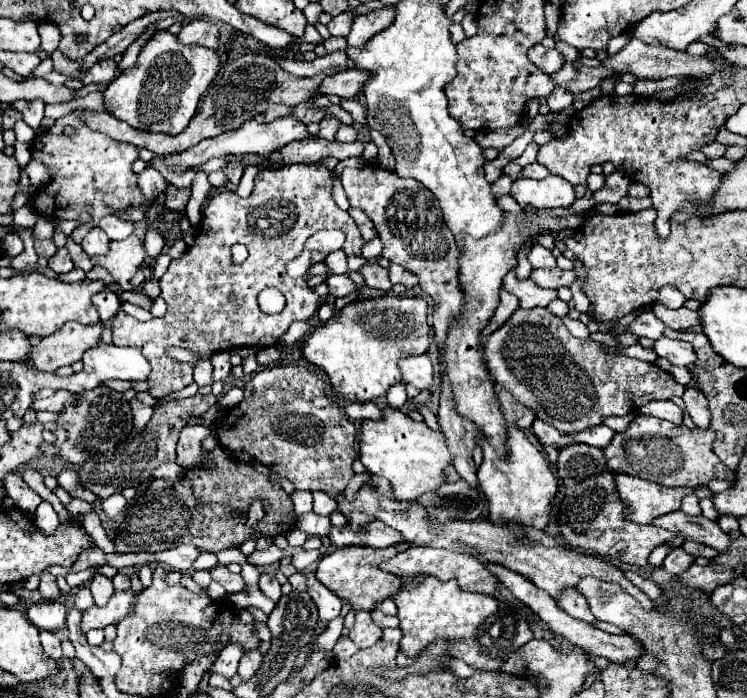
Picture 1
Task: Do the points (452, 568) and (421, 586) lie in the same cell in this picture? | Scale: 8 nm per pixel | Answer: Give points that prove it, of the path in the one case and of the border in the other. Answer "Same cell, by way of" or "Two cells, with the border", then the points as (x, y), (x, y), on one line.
Two cells, with the border (413, 578), (425, 574), (436, 577), (442, 582), (456, 579), (459, 587), (465, 591), (496, 596)

